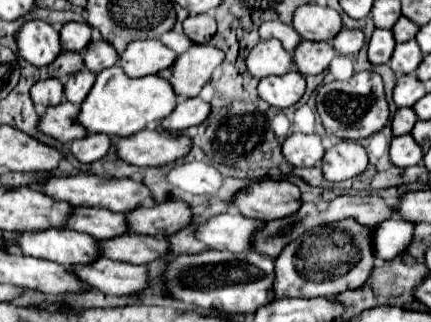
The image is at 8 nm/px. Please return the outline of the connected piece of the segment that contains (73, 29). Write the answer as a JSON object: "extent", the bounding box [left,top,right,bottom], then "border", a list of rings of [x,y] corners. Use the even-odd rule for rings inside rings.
{"extent":[59,22,91,52],"border":[[[67,22],[59,32],[59,40],[63,50],[83,52],[83,48],[91,40],[91,26],[85,22]]]}

